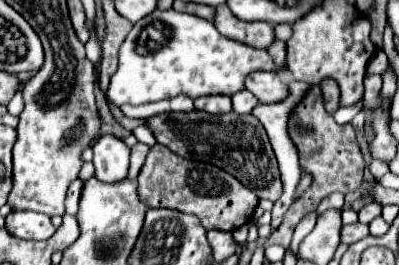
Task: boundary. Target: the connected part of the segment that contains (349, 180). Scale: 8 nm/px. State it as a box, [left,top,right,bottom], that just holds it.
[264,85,364,247]

